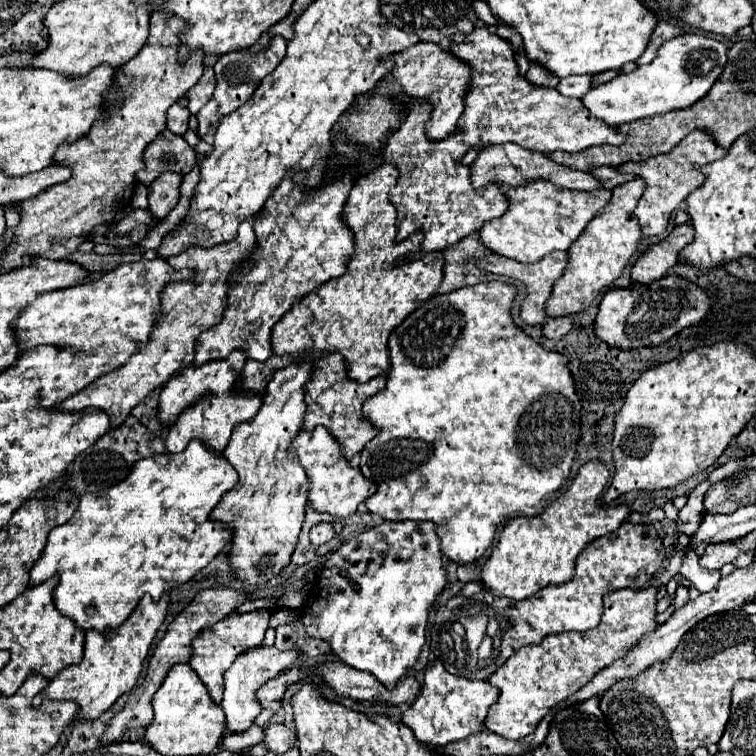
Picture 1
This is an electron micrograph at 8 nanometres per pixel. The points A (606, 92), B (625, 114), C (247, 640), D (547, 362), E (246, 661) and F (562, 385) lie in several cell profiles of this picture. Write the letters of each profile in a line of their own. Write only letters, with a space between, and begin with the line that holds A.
A B
C
D F
E

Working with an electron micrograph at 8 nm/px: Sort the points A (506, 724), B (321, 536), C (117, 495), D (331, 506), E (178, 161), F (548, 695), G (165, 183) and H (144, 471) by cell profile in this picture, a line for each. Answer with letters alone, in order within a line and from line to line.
A F
B
C H
D
E
G

